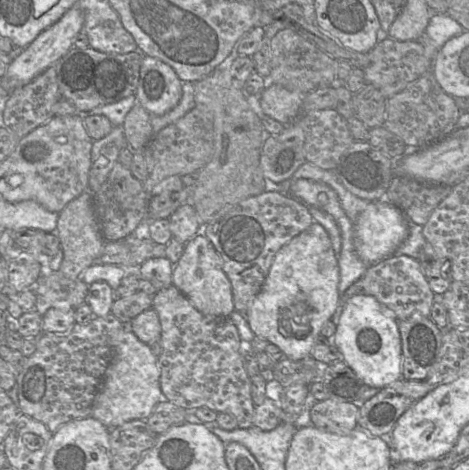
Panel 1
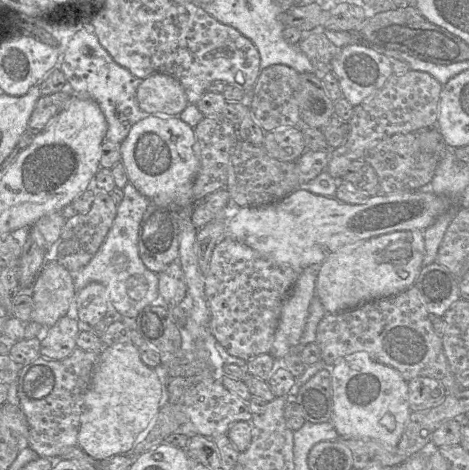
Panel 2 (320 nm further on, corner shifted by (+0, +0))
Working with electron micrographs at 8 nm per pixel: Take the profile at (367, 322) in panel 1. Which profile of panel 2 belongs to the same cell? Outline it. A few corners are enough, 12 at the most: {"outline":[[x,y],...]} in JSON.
{"outline":[[366,352],[332,368],[343,439],[398,445],[408,383]]}

